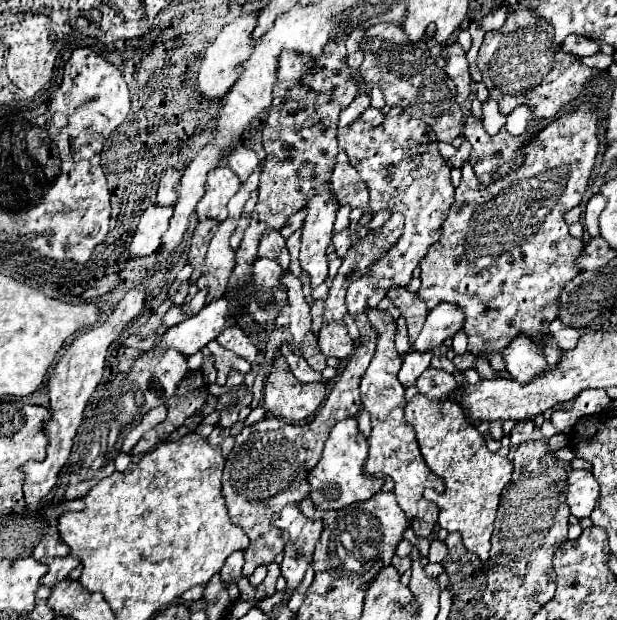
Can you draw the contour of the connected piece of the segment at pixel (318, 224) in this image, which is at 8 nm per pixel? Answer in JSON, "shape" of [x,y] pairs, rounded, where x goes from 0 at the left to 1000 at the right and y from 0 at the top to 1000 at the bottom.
{"shape":[[[524,298],[498,327],[498,353],[488,379],[488,434],[501,444],[504,463],[514,463],[530,447],[530,398],[540,379],[540,360],[549,327],[533,324],[536,298]]]}

